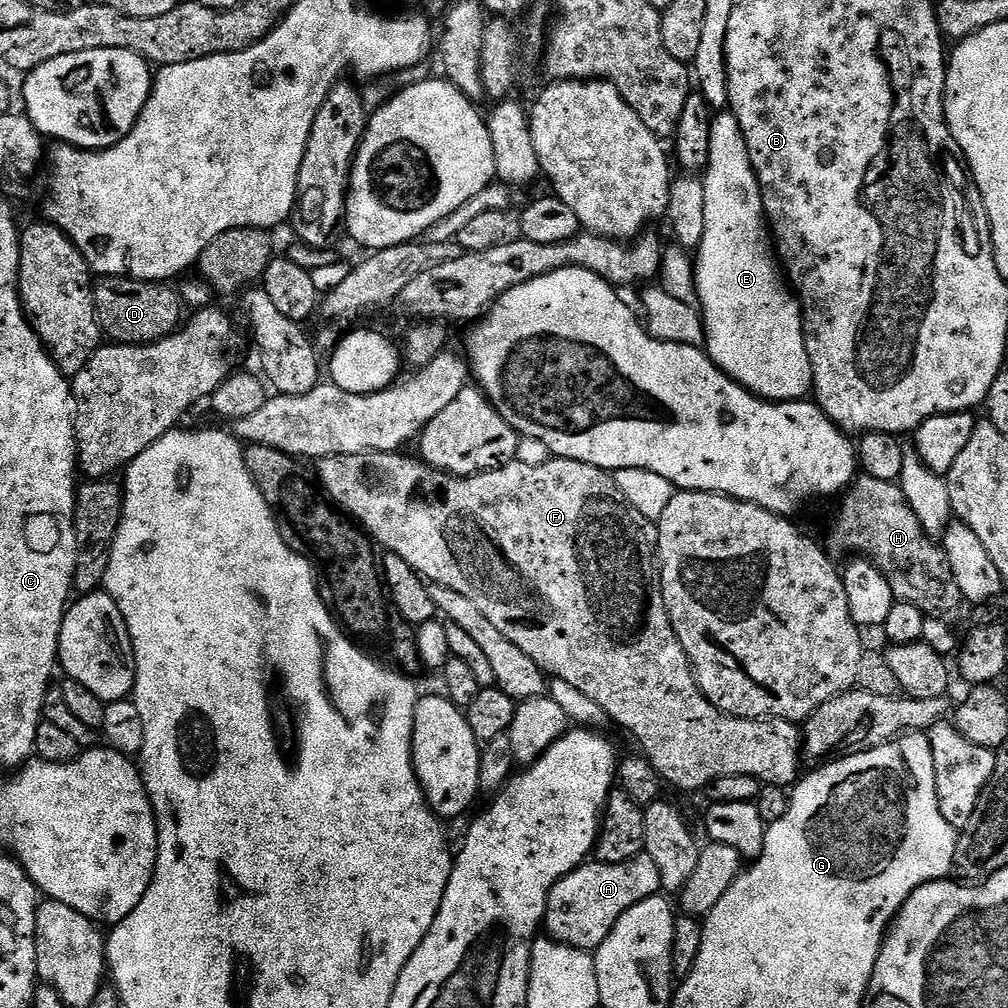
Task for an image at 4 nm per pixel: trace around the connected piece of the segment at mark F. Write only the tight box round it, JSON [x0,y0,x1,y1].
[316,452,802,792]

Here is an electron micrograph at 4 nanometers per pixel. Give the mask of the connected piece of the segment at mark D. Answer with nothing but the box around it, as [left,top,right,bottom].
[92,276,186,344]

